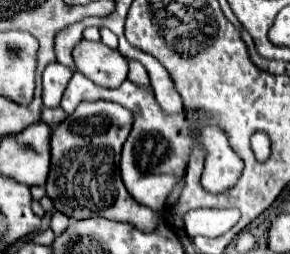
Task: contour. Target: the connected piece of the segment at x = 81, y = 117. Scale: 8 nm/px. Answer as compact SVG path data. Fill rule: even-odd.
M87 101L81 103L57 129L53 129L47 197L53 201L57 211L71 219L105 217L125 221L137 225L141 231L155 231L157 225L161 225L163 215L149 207L135 205L119 175L121 147L131 133L133 121L135 113L117 103Z

